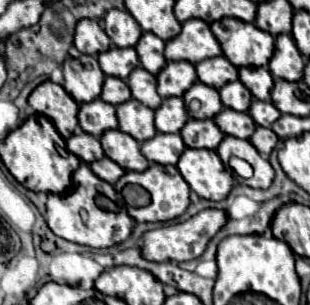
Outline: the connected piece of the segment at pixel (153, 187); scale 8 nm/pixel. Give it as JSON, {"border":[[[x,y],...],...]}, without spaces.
{"border":[[[151,164],[147,170],[143,172],[133,172],[133,170],[127,170],[123,174],[123,178],[119,178],[119,182],[115,184],[115,190],[119,192],[125,184],[139,184],[143,186],[149,194],[151,194],[151,204],[149,206],[143,206],[143,208],[127,208],[129,216],[135,218],[137,222],[167,222],[167,220],[173,220],[177,216],[181,216],[187,206],[189,206],[189,184],[183,180],[183,176],[179,174],[179,170],[175,166],[159,166],[159,164]]]}

